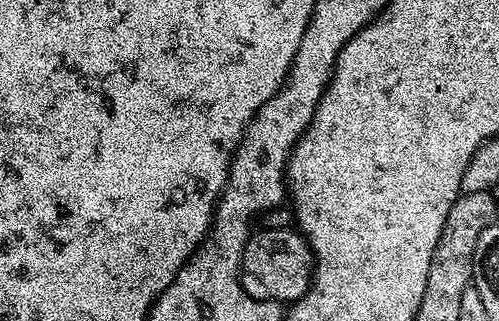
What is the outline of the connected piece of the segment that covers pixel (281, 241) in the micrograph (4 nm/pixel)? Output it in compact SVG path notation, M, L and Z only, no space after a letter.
M260 227L252 231L245 242L243 251L242 275L245 287L253 298L274 300L276 302L294 302L311 289L315 278L315 252L302 232L294 227L285 229L265 229Z

